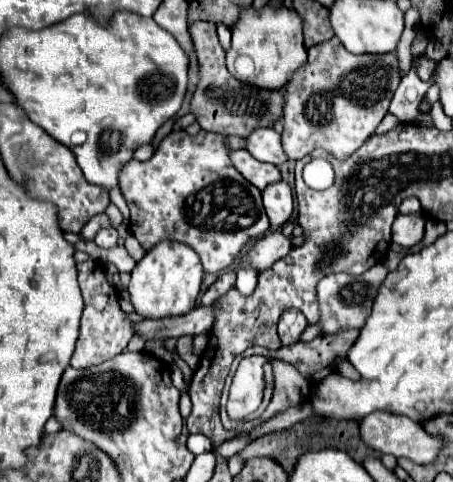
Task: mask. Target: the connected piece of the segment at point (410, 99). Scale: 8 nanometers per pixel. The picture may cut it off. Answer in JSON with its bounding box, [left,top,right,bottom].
[389,55,435,123]

